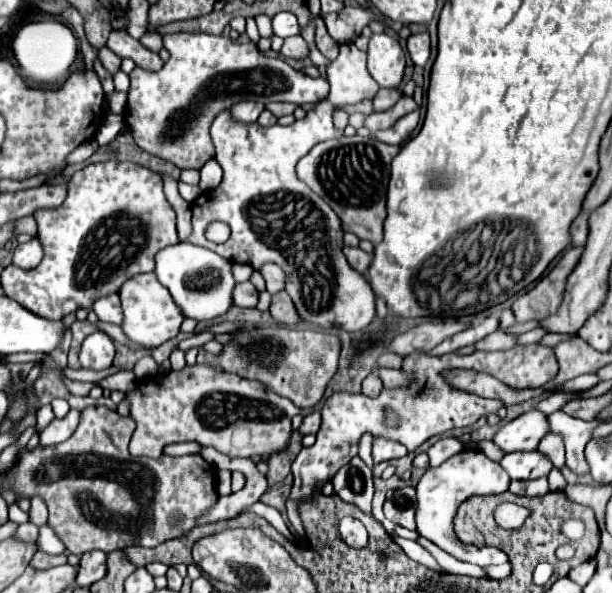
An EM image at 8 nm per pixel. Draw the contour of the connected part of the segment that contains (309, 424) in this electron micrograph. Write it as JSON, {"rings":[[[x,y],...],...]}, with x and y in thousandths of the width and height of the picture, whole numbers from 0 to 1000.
{"rings":[[[516,691],[507,695],[507,698],[500,698],[497,708],[493,708],[493,718],[490,718],[490,732],[493,732],[493,735],[500,735],[500,732],[516,732],[520,722],[523,722],[523,712],[526,712],[526,705],[523,705],[523,698],[520,698]]]}

